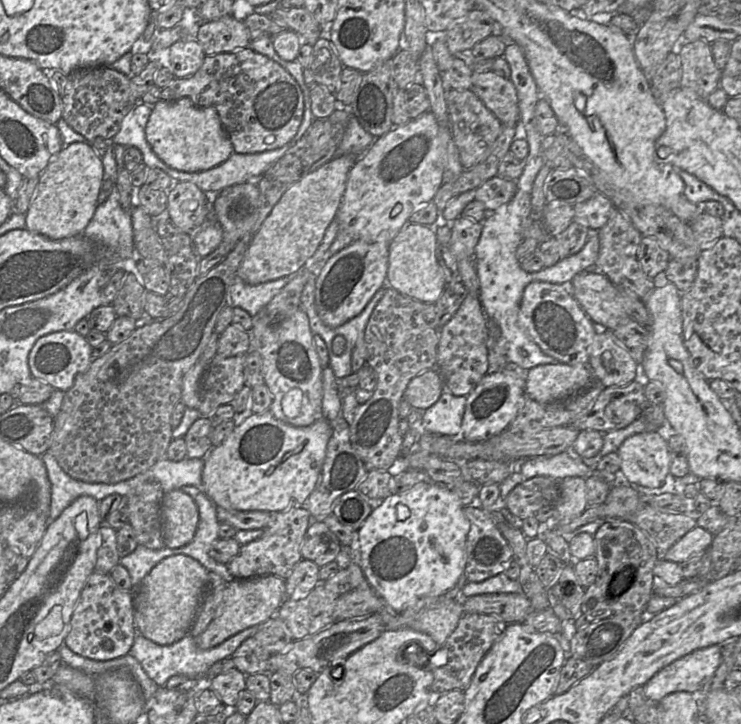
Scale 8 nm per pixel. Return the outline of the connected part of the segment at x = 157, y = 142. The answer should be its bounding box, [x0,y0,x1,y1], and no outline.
[145,98,234,172]

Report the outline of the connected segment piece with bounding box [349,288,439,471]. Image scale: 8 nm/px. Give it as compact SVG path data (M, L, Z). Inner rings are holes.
M386 288L365 329L367 364L377 375L377 386L372 397L357 407L349 430L352 446L368 471L388 471L395 464L403 443L399 431L399 405L405 390L418 374L436 369L439 330L426 322L423 305L392 288Z

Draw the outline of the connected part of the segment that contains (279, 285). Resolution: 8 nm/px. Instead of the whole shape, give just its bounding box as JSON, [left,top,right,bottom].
[229,276,289,317]

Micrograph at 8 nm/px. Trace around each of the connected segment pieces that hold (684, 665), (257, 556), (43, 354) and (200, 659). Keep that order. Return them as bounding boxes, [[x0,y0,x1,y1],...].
[[644,645,722,703],[226,506,312,579],[28,330,93,392],[128,626,258,687]]

